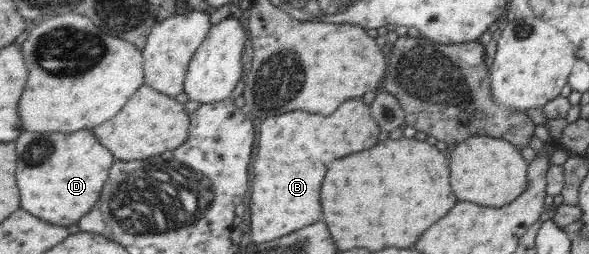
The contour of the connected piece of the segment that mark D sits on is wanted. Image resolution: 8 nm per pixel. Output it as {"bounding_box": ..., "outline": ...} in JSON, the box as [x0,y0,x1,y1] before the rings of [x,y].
{"bounding_box":[16,129,114,226],"outline":[[[90,129],[74,133],[22,133],[16,139],[16,181],[20,187],[20,205],[32,215],[45,222],[66,226],[77,224],[84,213],[88,213],[100,199],[100,191],[108,179],[110,167],[114,163],[112,153],[100,145],[100,141],[90,133]]]}

